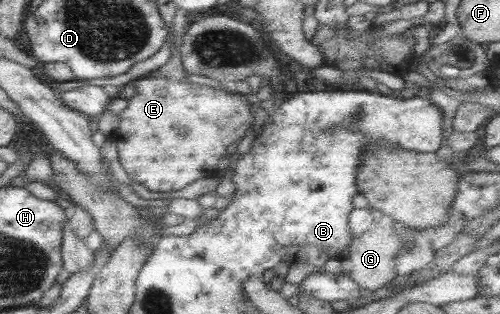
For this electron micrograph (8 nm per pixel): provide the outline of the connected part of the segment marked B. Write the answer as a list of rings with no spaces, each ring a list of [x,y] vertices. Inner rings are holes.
[[[363,89],[351,91],[307,91],[297,94],[296,91],[289,90],[279,97],[276,110],[267,118],[262,131],[257,134],[250,151],[244,153],[234,164],[233,175],[230,179],[234,183],[235,193],[232,194],[230,204],[224,209],[219,208],[220,212],[218,212],[216,218],[205,223],[200,221],[196,231],[186,236],[188,244],[198,256],[220,268],[229,270],[232,276],[241,283],[253,274],[270,275],[270,272],[278,264],[286,264],[286,266],[290,267],[293,264],[302,263],[307,264],[309,268],[313,268],[314,273],[324,272],[324,264],[328,260],[332,260],[332,258],[341,259],[342,251],[353,241],[353,234],[348,226],[348,215],[355,210],[352,200],[359,193],[356,179],[359,166],[361,165],[361,156],[363,156],[365,148],[369,144],[375,144],[375,142],[380,140],[412,152],[437,153],[437,150],[442,147],[440,143],[442,142],[442,123],[442,109],[432,102],[430,98],[424,99],[415,93],[412,96],[408,95],[406,99],[399,99],[383,95],[375,90],[367,91]]]

